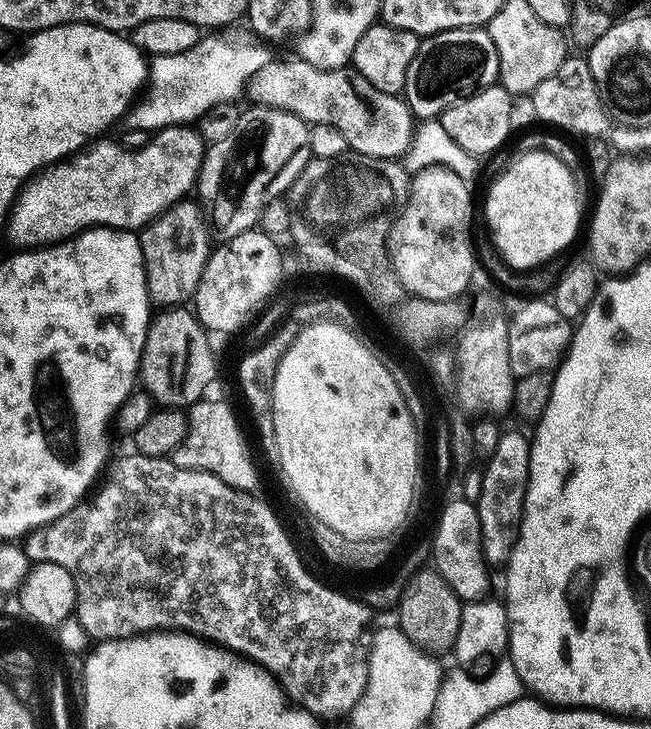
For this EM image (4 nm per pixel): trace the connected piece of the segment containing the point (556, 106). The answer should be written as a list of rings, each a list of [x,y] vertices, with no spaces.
[[[569,55],[551,76],[539,81],[533,88],[536,89],[530,92],[530,99],[541,125],[544,123],[544,126],[551,126],[564,134],[577,132],[580,136],[594,138],[600,138],[610,128],[610,122],[604,114],[604,104],[600,101],[601,89],[592,77],[590,66],[583,55]]]

